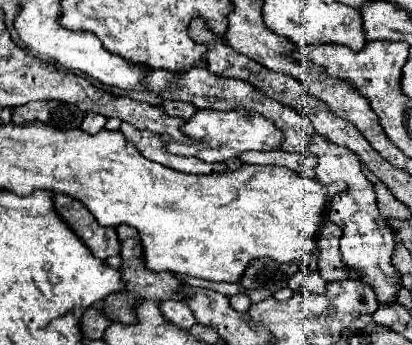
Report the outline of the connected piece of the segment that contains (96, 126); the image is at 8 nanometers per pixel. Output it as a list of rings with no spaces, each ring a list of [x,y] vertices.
[[[88,112],[84,120],[90,120],[88,126],[86,126],[86,132],[88,132],[88,134],[96,134],[96,132],[100,132],[100,130],[104,128],[104,124],[106,124],[106,118],[100,116],[100,114],[94,114],[94,112]]]

